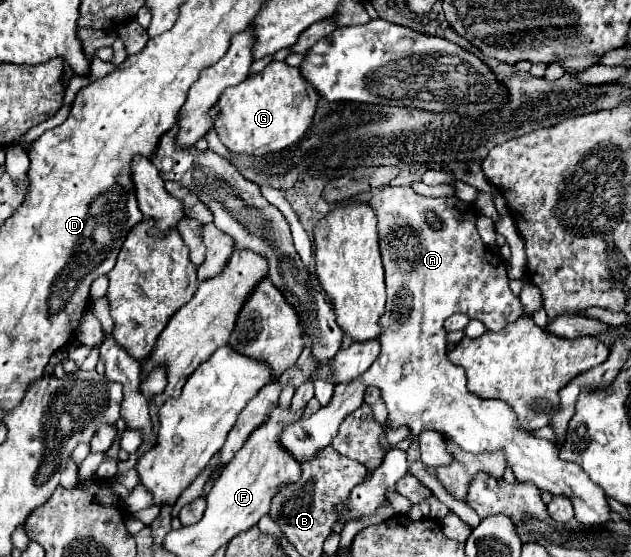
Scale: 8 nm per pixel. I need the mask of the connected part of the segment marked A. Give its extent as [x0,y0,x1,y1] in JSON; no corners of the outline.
[280,186,610,528]

